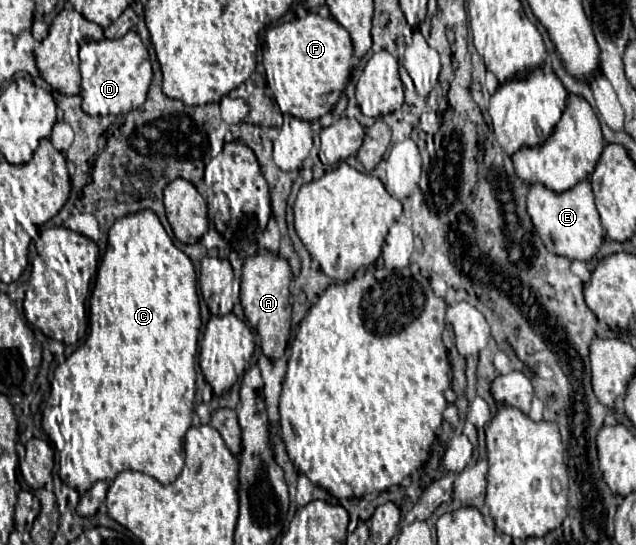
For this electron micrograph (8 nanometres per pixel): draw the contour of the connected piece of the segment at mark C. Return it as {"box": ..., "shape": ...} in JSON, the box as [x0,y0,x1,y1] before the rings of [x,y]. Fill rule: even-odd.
{"box":[42,211,201,491],"shape":[[[137,211],[135,215],[125,215],[125,217],[121,217],[121,219],[117,219],[115,223],[113,223],[113,227],[109,229],[109,243],[107,243],[107,251],[105,251],[105,255],[103,255],[103,259],[101,259],[101,265],[99,265],[99,271],[97,271],[97,279],[95,279],[95,287],[93,287],[93,291],[91,291],[91,299],[89,299],[89,335],[87,335],[87,339],[85,339],[85,343],[71,355],[71,357],[67,357],[67,359],[60,364],[54,373],[53,381],[51,382],[51,395],[53,397],[49,397],[47,402],[47,408],[45,408],[45,413],[43,413],[42,418],[42,429],[47,434],[49,440],[54,444],[55,449],[59,453],[59,477],[61,477],[61,481],[65,483],[65,485],[69,485],[69,487],[73,487],[73,489],[77,489],[77,491],[87,491],[93,483],[97,483],[97,481],[113,481],[115,479],[115,475],[117,473],[121,473],[121,471],[127,471],[127,469],[133,469],[133,471],[141,471],[141,473],[147,473],[147,475],[151,475],[151,477],[155,477],[157,481],[161,481],[163,485],[169,485],[169,483],[173,483],[175,479],[177,479],[177,475],[181,473],[181,469],[183,469],[183,441],[185,441],[185,433],[187,433],[187,429],[191,427],[191,417],[193,417],[193,401],[195,401],[195,355],[197,355],[197,341],[199,341],[199,327],[201,327],[201,315],[199,315],[199,297],[197,297],[197,275],[195,275],[195,269],[193,269],[193,263],[191,263],[191,259],[183,253],[183,251],[179,251],[177,247],[175,247],[175,243],[171,241],[171,237],[167,235],[167,231],[163,229],[163,225],[161,225],[161,221],[159,221],[159,217],[153,213],[153,211]],[[75,421],[75,427],[77,427],[77,433],[79,433],[79,447],[69,447],[67,445],[67,437],[65,437],[65,431],[69,431],[69,427],[71,427],[71,423]]]}

